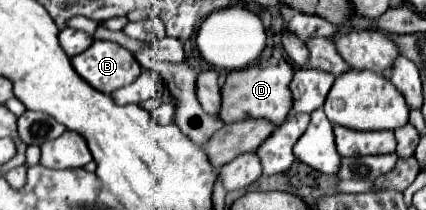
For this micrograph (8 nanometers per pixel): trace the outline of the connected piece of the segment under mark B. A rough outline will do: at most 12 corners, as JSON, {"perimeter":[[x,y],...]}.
{"perimeter":[[94,40],[72,58],[96,90],[112,94],[142,66],[118,42]]}

